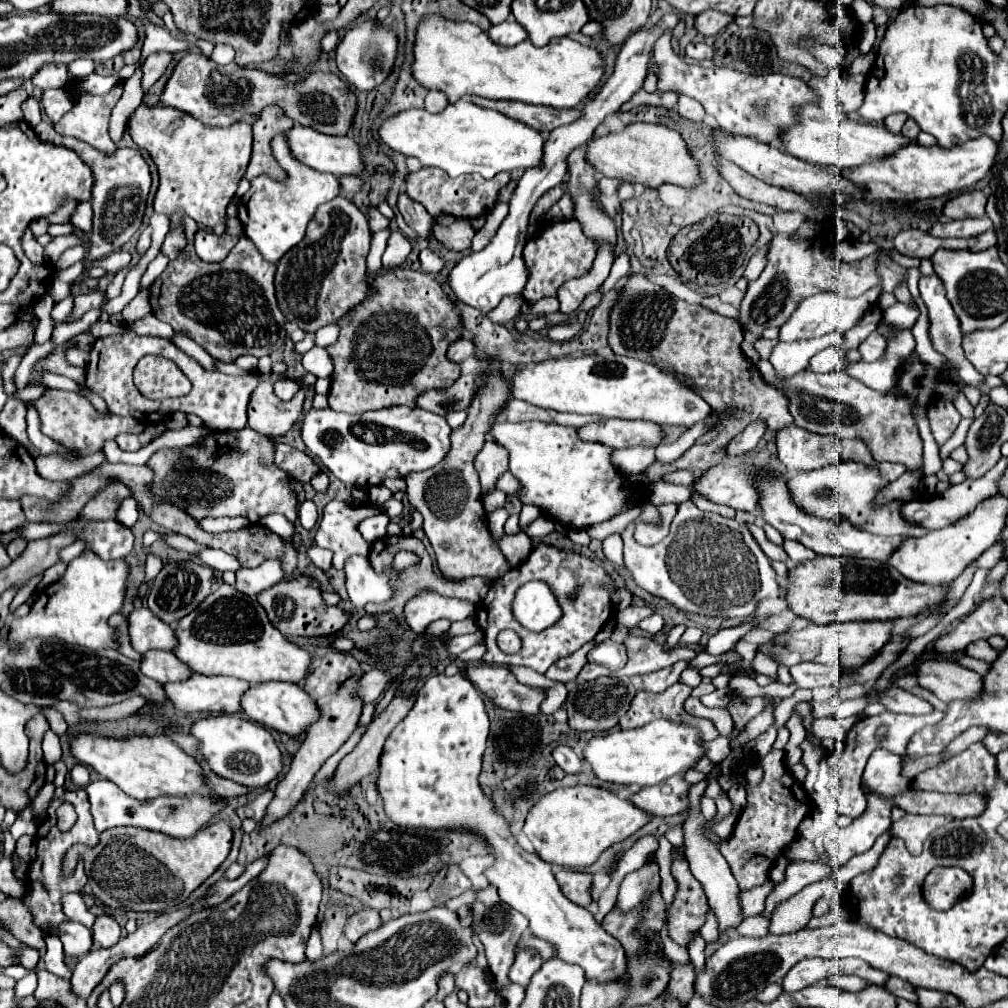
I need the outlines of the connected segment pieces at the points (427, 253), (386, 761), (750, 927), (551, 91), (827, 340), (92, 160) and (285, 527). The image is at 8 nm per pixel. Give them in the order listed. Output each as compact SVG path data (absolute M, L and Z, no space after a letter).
M423 247L419 251L419 261L421 261L421 269L427 273L439 273L443 269L443 259L439 259L439 255L435 255L429 247Z
M457 673L455 677L447 677L447 675L429 677L425 685L419 689L415 705L409 711L409 715L389 735L383 755L379 759L377 787L385 801L385 813L393 819L393 823L411 827L411 829L413 827L425 827L425 829L461 827L477 835L483 835L497 857L497 865L493 865L493 869L487 871L487 879L489 883L497 887L501 901L521 911L529 919L529 931L535 937L551 943L559 959L563 959L565 963L579 965L585 971L587 981L629 983L631 975L627 973L627 959L625 959L623 945L595 921L591 911L569 901L563 895L555 879L553 867L545 863L541 857L525 853L517 845L515 837L509 831L509 825L505 825L501 815L495 811L491 799L481 793L477 777L481 773L481 755L485 751L487 735L489 735L489 717L485 711L485 701L479 695L479 691L473 687L473 683L461 673Z
M763 915L743 919L741 925L737 927L737 933L745 937L763 937L769 933L769 919L765 919Z
M425 19L421 31L417 31L413 75L427 89L433 89L433 83L437 83L437 89L449 97L449 103L459 101L463 95L479 95L571 109L599 87L603 73L605 61L601 53L571 37L553 39L545 47L533 47L529 41L503 47L473 23L445 23L445 19Z
M834 331L828 335L815 339L801 339L793 343L777 343L769 361L775 367L779 377L795 375L797 371L807 369L809 359L828 346L839 347L843 343L843 331Z
M41 121L37 127L35 127L39 139L47 141L47 143L57 143L57 145L63 145L63 147L69 147L73 151L77 151L85 161L87 165L91 167L93 171L93 179L95 179L95 187L93 187L93 233L91 233L91 251L87 255L87 259L103 259L107 255L111 255L113 251L119 251L119 249L113 249L113 243L115 243L115 233L121 235L123 227L125 227L125 219L133 219L133 227L135 227L135 217L139 217L139 223L137 223L137 229L141 227L141 219L143 219L143 213L145 213L145 203L147 203L147 193L149 193L149 187L151 187L151 175L149 175L149 165L147 161L143 159L143 155L137 151L137 149L117 149L117 153L113 155L101 155L99 151L93 151L93 147L89 147L87 143L81 143L79 139L65 139L63 135L57 135L57 131L53 129L53 125Z
M271 514L260 518L259 523L269 527L271 531L277 533L284 541L291 544L293 543L295 527L284 515Z

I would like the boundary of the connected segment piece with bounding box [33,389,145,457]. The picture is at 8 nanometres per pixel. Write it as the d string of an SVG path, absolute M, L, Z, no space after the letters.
M49 389L41 399L33 401L41 415L41 431L51 437L55 443L61 443L67 451L77 457L85 457L97 451L103 451L103 443L115 439L119 433L143 433L145 425L133 417L119 417L113 413L99 413L95 407L81 395L61 389Z

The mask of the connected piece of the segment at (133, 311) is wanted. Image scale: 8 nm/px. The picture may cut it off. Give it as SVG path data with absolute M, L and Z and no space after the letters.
M141 287L139 293L137 293L137 297L123 309L125 321L131 323L131 321L137 321L137 319L145 317L147 313L151 313L149 299L151 299L151 287Z

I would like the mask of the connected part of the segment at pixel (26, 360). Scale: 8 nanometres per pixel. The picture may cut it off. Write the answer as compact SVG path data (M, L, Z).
M50 339L42 345L32 347L28 351L15 372L14 382L17 391L23 391L27 383L29 383L29 377L33 369L33 364L40 358L40 356L43 357L52 350L53 341Z

